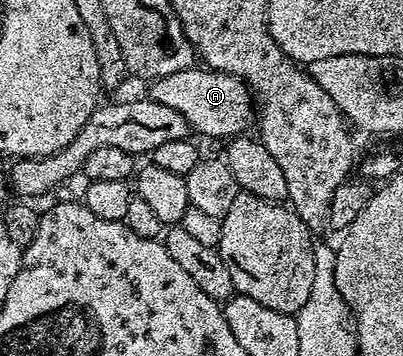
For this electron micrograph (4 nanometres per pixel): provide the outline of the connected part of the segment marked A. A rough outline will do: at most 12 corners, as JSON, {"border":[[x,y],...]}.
{"border":[[204,66],[148,85],[194,133],[232,138],[255,120],[237,76]]}

